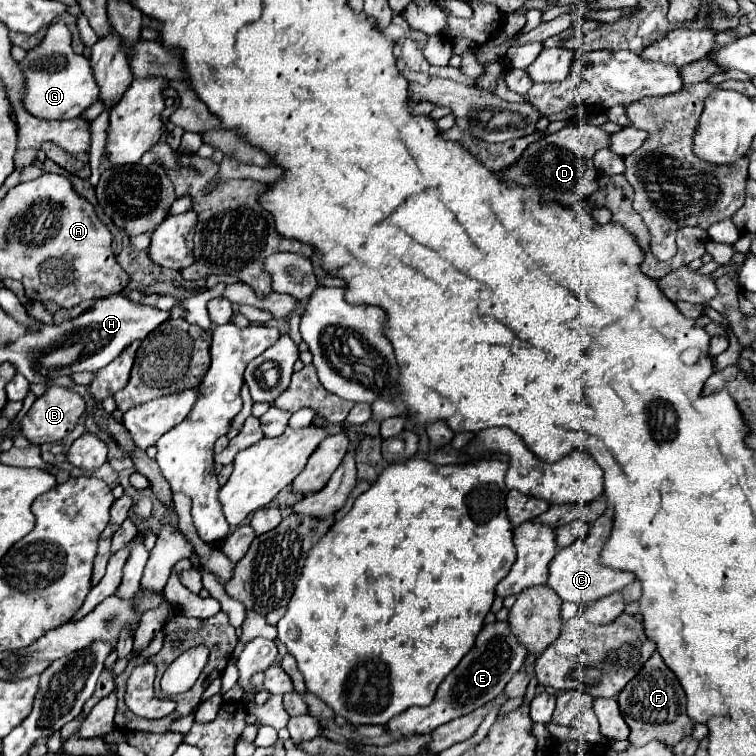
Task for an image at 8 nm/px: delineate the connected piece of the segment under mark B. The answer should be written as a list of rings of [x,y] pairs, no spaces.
[[[49,387],[43,397],[39,397],[33,407],[27,411],[27,415],[21,419],[21,433],[23,437],[33,443],[33,445],[43,445],[43,443],[53,443],[63,439],[67,433],[73,431],[77,419],[85,413],[85,401],[71,389],[63,387]]]

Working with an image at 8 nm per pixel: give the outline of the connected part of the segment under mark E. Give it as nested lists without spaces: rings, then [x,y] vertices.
[[[507,621],[503,623],[489,623],[477,635],[473,649],[461,659],[461,663],[443,679],[437,689],[435,699],[427,707],[411,707],[405,713],[393,717],[385,727],[393,737],[411,737],[411,735],[425,735],[437,729],[443,723],[449,723],[465,713],[473,713],[475,709],[483,707],[485,703],[493,701],[511,677],[521,669],[527,651],[517,643],[517,637],[509,631]]]

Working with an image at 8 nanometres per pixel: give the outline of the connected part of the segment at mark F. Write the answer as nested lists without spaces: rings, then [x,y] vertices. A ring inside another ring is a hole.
[[[653,653],[643,669],[627,683],[627,687],[617,695],[619,701],[619,711],[623,713],[623,719],[627,721],[629,727],[629,745],[631,747],[641,747],[647,745],[649,741],[661,741],[667,743],[667,747],[677,745],[683,737],[689,737],[693,731],[693,721],[689,719],[685,711],[685,693],[671,673],[667,665],[663,663],[659,653]]]

